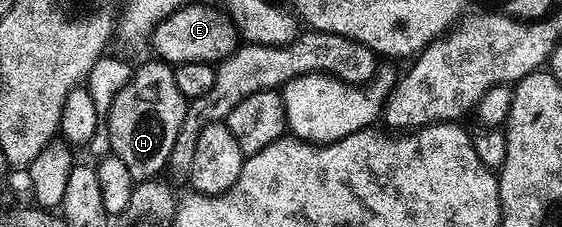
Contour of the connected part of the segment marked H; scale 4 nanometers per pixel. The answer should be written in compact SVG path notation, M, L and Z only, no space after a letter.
M151 59L133 72L129 81L113 99L107 113L111 152L126 167L130 167L133 182L155 178L165 172L170 151L174 151L174 139L182 127L182 119L188 110L188 101L178 91L174 80L174 68L167 61Z

